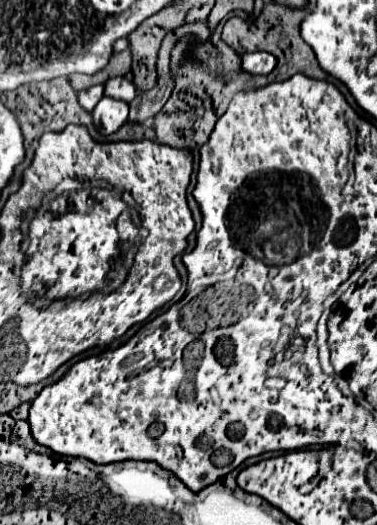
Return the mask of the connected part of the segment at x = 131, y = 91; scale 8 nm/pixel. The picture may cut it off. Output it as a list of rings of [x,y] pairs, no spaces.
[[[118,76],[118,78],[112,78],[104,84],[104,96],[110,96],[110,98],[122,100],[122,102],[132,102],[136,96],[136,88],[130,80]]]

